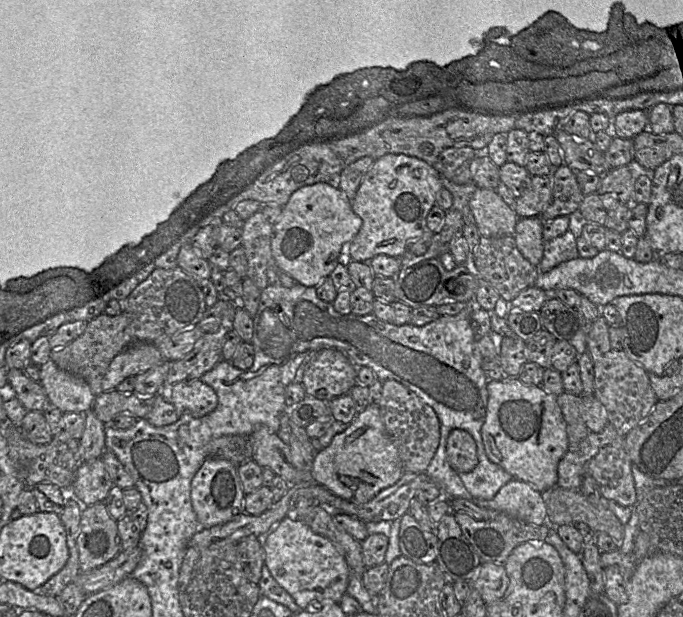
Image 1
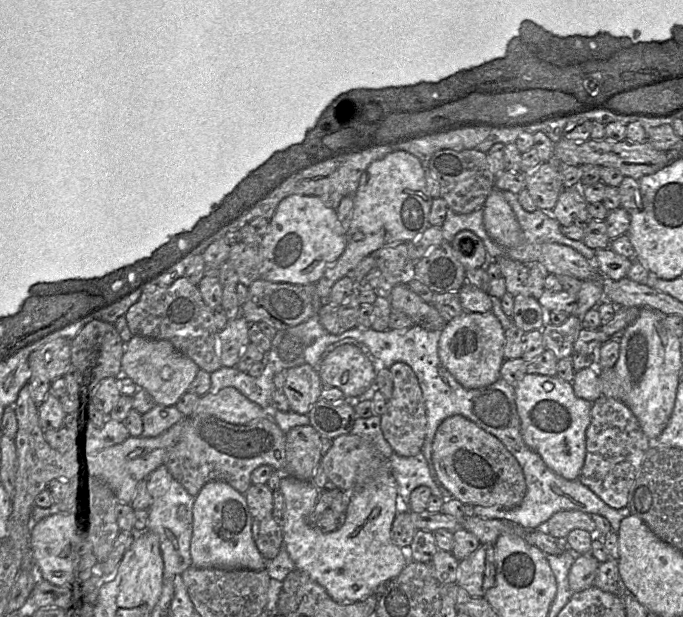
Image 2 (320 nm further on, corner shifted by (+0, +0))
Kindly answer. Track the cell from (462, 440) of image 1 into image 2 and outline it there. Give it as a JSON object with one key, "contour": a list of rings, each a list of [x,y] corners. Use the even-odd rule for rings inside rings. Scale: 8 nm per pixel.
{"contour":[[[454,415],[440,424],[433,442],[432,458],[441,484],[464,505],[513,509],[526,495],[525,477],[516,458],[499,439],[464,416]]]}

